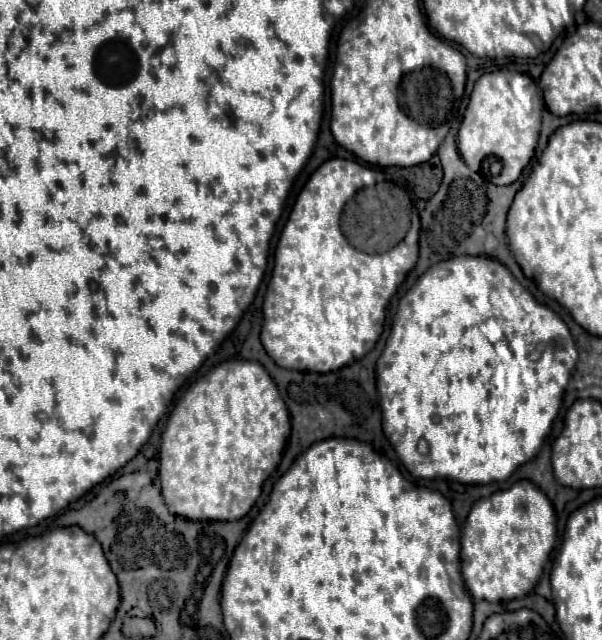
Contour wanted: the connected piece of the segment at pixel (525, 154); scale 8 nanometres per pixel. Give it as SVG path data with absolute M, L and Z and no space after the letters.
M487 72L471 92L459 136L457 148L465 164L493 184L511 184L529 164L541 126L541 112L545 110L541 92L535 80L521 72Z

